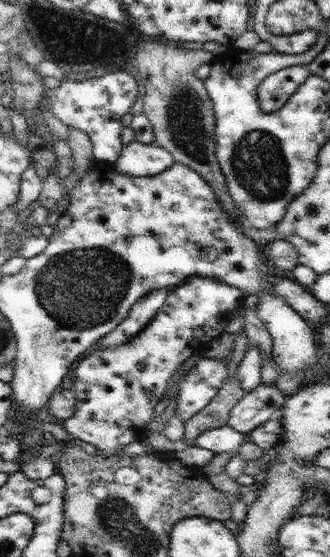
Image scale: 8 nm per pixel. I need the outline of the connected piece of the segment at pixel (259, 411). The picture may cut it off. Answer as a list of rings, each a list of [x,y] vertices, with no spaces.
[[[260,383],[250,392],[245,392],[232,408],[227,425],[248,434],[277,416],[285,401],[284,392],[276,384]]]

